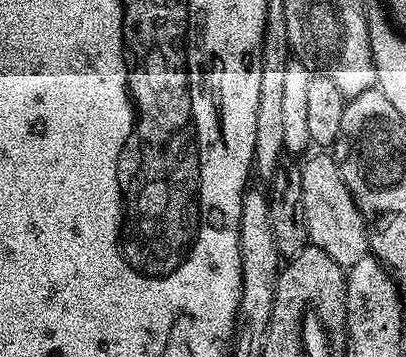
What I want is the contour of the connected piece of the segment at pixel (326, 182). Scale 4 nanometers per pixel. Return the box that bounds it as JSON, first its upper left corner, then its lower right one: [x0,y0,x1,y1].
[300,151,367,267]

